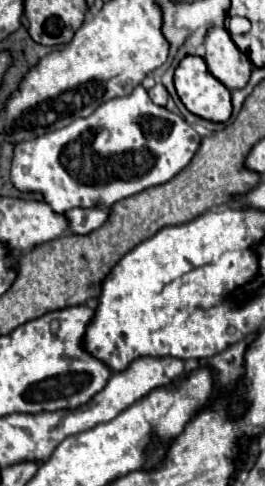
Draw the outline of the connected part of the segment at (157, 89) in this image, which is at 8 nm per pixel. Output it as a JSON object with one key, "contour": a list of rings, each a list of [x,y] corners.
{"contour":[[[157,83],[157,85],[149,91],[149,97],[153,99],[153,103],[157,103],[157,105],[165,105],[167,99],[169,99],[169,93],[167,93],[167,89],[163,87],[163,83]]]}

